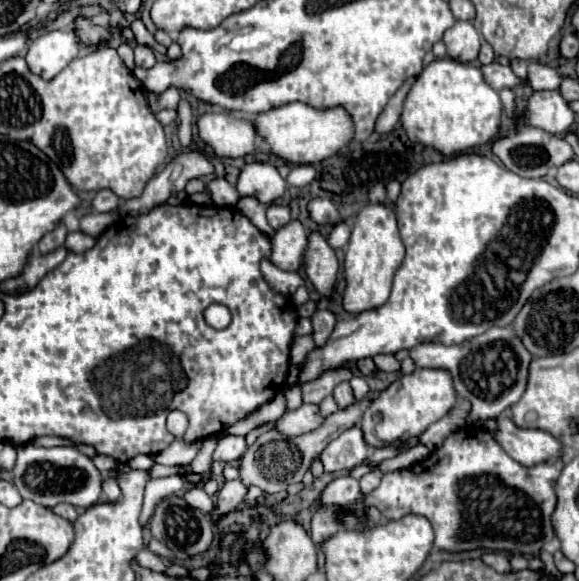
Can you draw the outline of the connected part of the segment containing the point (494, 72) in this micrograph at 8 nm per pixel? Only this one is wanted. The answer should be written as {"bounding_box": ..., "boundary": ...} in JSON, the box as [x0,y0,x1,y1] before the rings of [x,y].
{"bounding_box":[480,63,520,91],"boundary":[[[500,63],[482,65],[480,71],[484,73],[484,81],[488,81],[488,85],[492,85],[492,89],[496,89],[496,91],[500,91],[504,87],[514,87],[520,83],[520,79],[512,73],[512,69],[504,67]]]}

